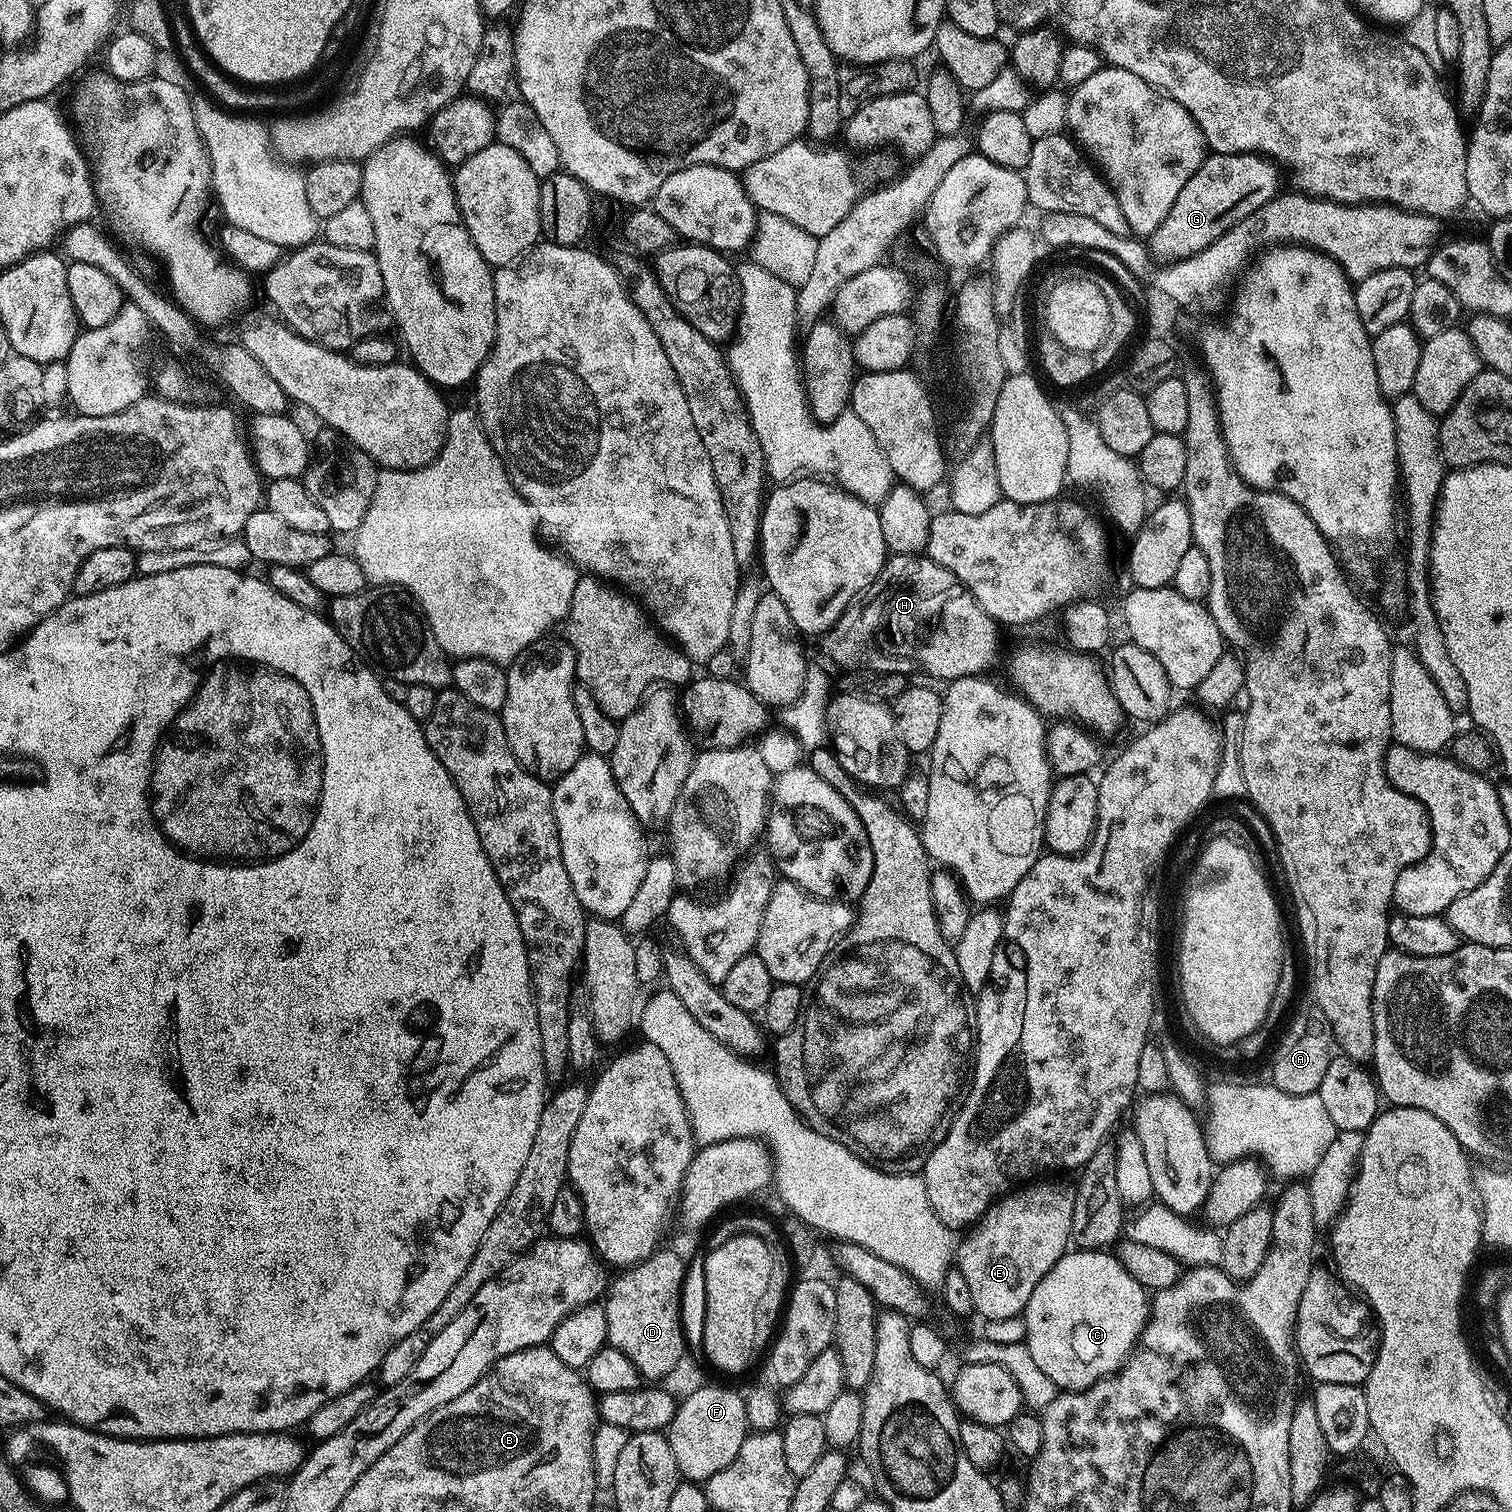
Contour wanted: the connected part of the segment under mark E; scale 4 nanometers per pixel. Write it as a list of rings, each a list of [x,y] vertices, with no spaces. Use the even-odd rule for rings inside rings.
[[[1040,1182],[1025,1183],[994,1200],[955,1249],[955,1267],[962,1270],[970,1286],[975,1315],[984,1320],[1021,1315],[1034,1286],[1069,1251],[1076,1193],[1064,1184],[1036,1183]]]

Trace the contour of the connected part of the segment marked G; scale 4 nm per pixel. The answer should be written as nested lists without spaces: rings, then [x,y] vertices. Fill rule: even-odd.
[[[1254,152],[1205,155],[1202,166],[1194,170],[1194,178],[1182,186],[1174,206],[1170,206],[1170,214],[1162,218],[1162,226],[1152,232],[1151,251],[1161,261],[1171,262],[1206,250],[1206,246],[1222,238],[1226,230],[1238,226],[1244,218],[1250,218],[1250,214],[1278,195],[1281,191],[1279,170],[1269,157]]]

